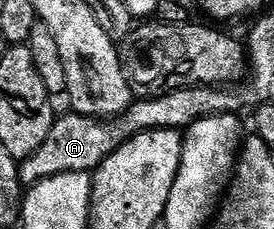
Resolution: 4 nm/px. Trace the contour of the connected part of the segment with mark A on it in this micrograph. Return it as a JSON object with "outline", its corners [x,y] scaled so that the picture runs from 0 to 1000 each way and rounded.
{"outline":[[[708,380],[697,389],[624,397],[591,424],[522,424],[489,437],[485,454],[438,511],[416,511],[409,520],[343,520],[310,511],[296,493],[241,489],[241,511],[212,507],[197,524],[186,572],[172,572],[172,607],[157,607],[157,642],[142,642],[142,659],[128,659],[113,681],[88,690],[73,707],[69,777],[80,812],[117,817],[157,782],[197,773],[201,764],[230,764],[234,755],[336,760],[343,738],[369,725],[376,694],[391,694],[445,624],[522,572],[551,572],[555,563],[639,563],[672,572],[726,520],[781,511],[792,493],[876,498],[883,489],[876,476],[894,459],[894,424],[880,406],[861,406],[858,393],[861,384],[850,380]]]}

